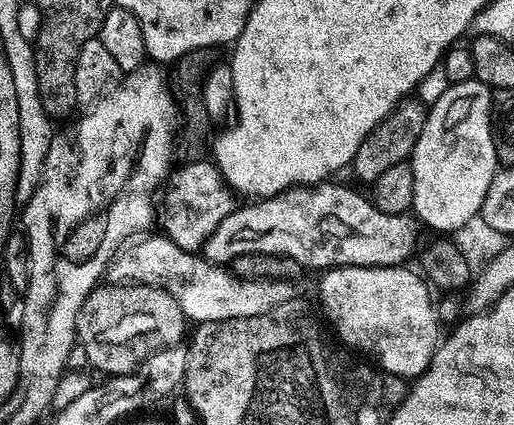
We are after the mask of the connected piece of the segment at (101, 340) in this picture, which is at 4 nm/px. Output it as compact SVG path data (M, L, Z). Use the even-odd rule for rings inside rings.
M99 284L81 305L77 340L89 362L105 376L133 372L146 358L165 347L176 347L186 337L185 313L167 292L154 286Z

